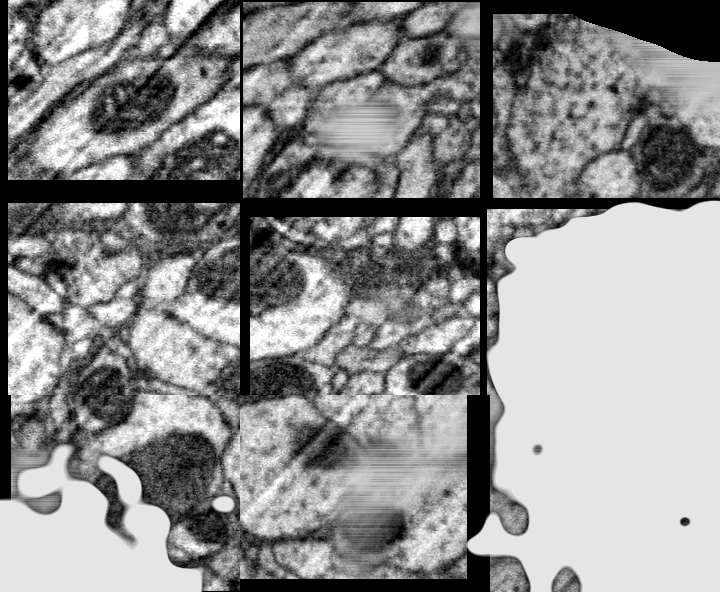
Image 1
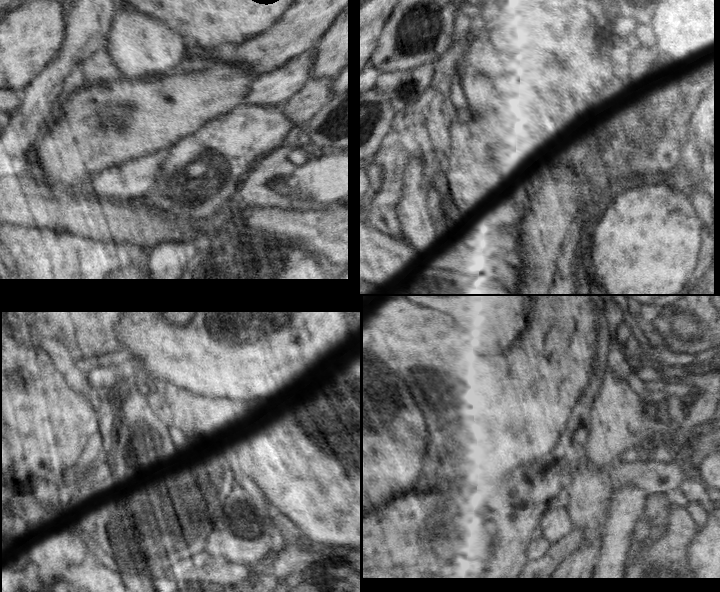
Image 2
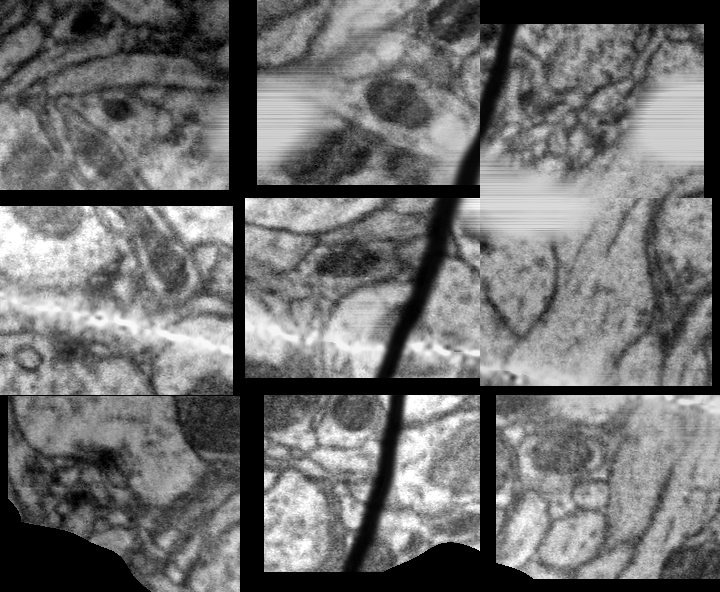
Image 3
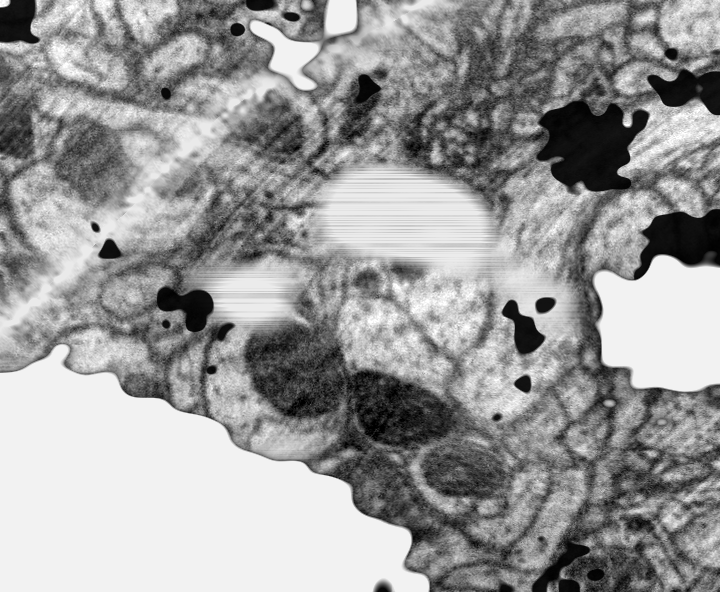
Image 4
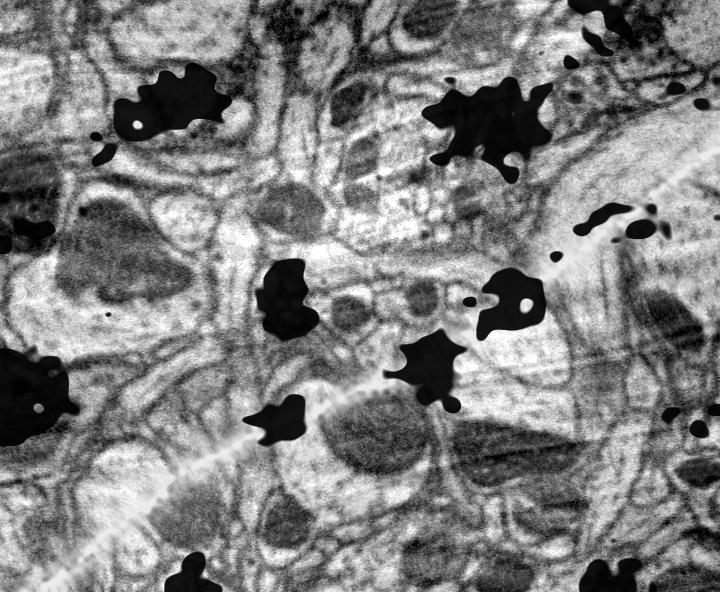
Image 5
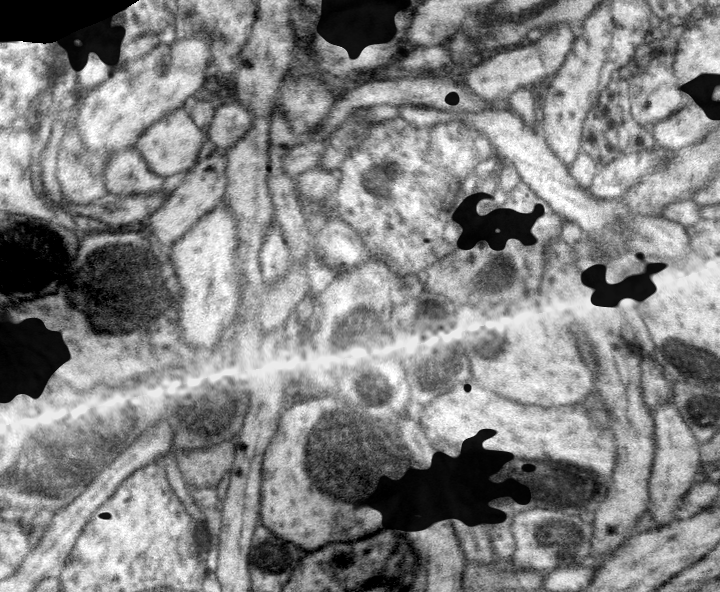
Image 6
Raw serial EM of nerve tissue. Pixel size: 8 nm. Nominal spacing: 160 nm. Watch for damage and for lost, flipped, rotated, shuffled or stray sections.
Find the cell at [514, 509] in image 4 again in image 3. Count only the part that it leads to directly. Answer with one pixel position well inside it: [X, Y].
[574, 542]

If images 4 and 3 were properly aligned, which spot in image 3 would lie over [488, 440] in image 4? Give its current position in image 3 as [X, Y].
[595, 416]

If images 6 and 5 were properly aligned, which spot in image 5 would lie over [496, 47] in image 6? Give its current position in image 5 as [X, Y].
[450, 19]

